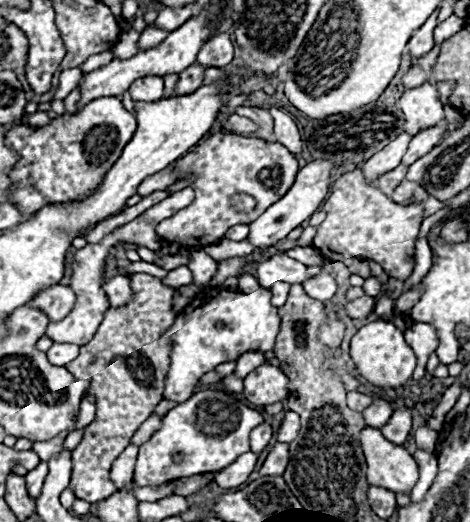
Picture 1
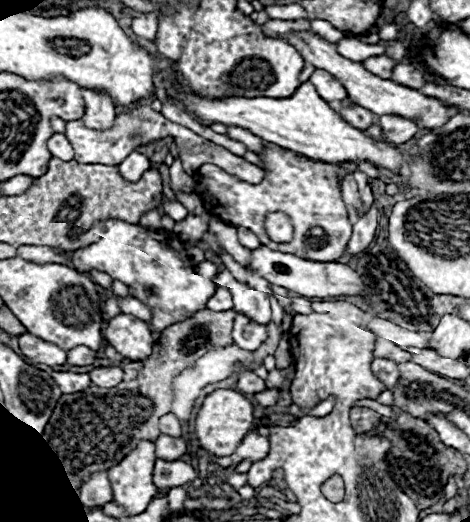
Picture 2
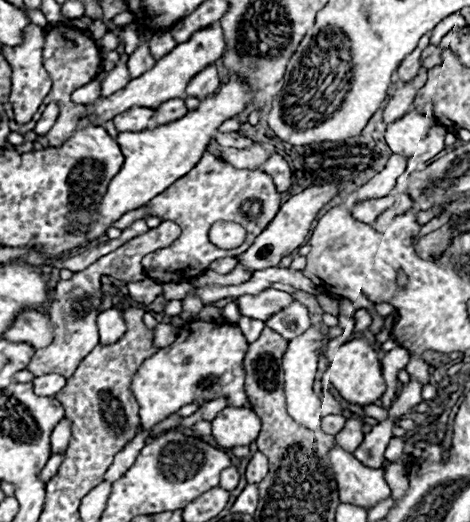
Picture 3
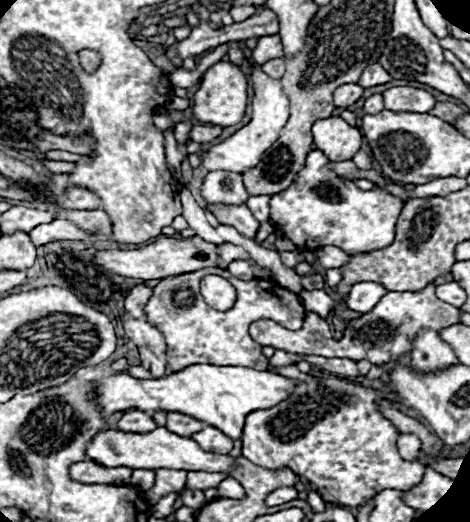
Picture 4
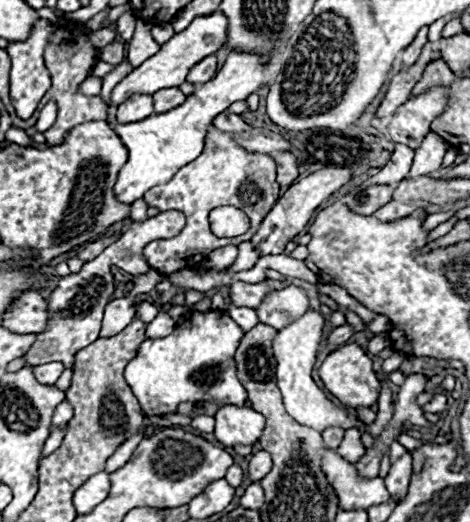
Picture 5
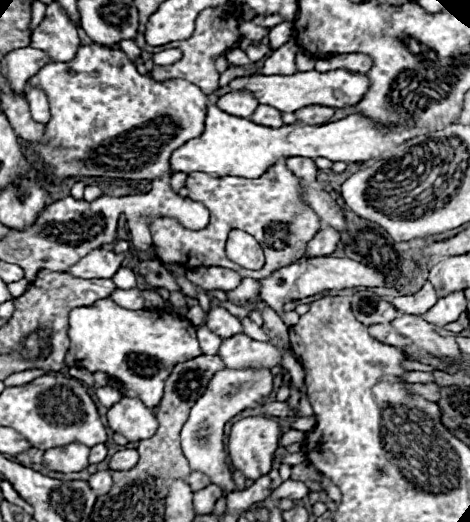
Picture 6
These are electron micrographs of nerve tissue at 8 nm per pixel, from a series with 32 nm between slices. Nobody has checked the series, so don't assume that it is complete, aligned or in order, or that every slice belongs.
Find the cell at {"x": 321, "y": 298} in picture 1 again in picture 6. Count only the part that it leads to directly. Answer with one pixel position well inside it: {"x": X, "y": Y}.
{"x": 239, "y": 351}

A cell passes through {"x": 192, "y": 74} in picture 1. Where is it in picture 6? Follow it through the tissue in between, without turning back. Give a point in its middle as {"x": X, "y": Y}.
{"x": 264, "y": 116}

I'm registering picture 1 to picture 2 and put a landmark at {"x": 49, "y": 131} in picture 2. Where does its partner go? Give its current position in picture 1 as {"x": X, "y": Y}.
{"x": 43, "y": 356}

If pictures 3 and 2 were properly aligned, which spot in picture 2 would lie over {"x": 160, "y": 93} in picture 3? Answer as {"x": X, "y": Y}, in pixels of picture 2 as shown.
{"x": 365, "y": 97}

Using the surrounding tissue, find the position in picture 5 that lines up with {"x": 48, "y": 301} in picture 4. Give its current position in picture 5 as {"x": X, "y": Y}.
{"x": 349, "y": 108}

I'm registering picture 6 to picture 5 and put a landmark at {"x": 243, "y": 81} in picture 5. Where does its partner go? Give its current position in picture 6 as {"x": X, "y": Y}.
{"x": 343, "y": 146}

